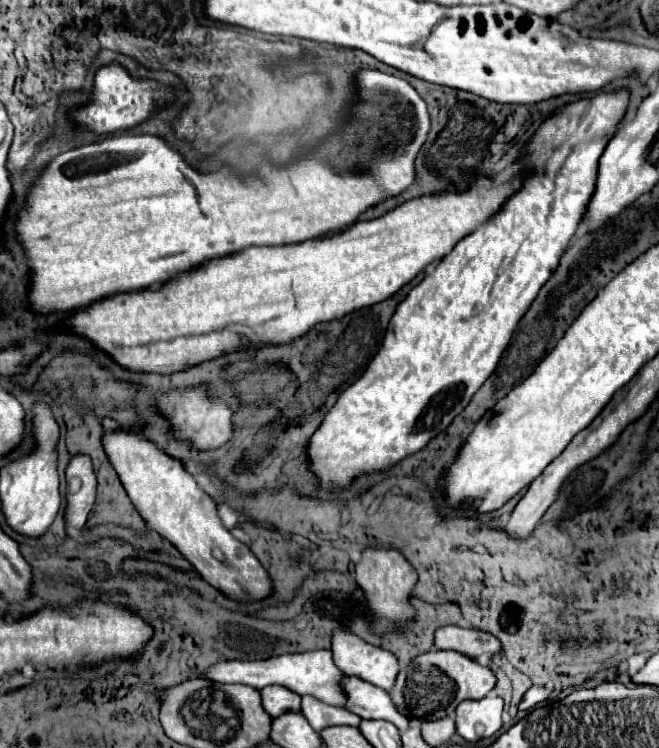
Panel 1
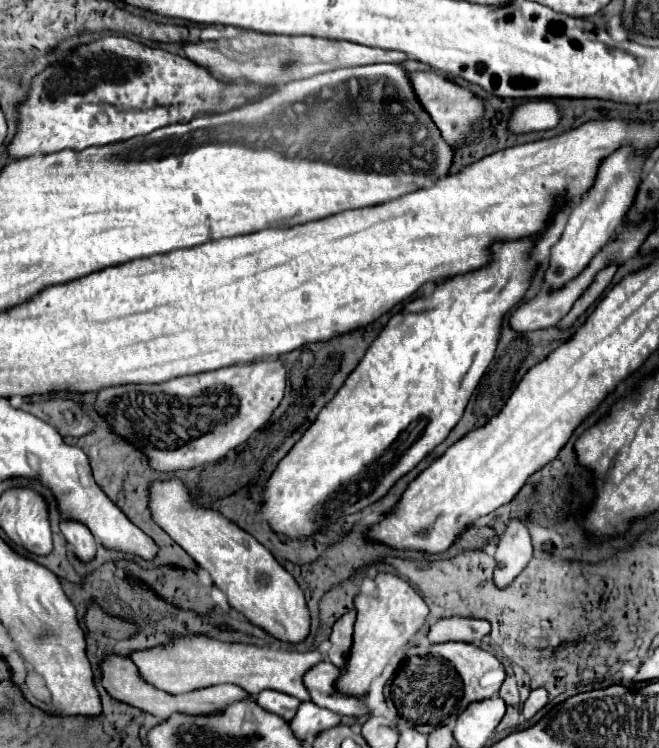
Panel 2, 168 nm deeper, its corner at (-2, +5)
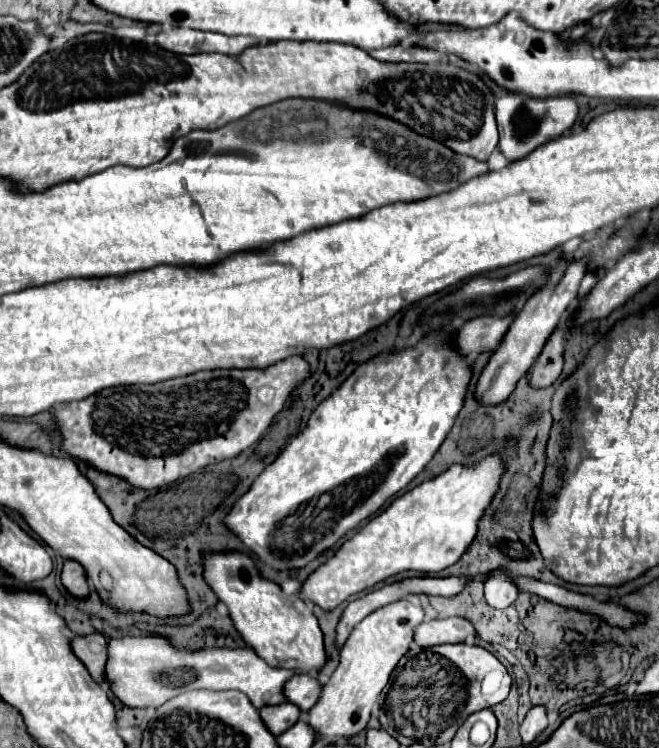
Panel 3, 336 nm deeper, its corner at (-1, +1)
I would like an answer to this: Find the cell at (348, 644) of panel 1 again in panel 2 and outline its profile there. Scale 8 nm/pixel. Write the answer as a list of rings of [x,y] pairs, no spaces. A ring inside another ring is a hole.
[[[352,608],[350,612],[346,612],[340,620],[336,620],[336,624],[332,626],[332,634],[330,634],[330,650],[328,650],[328,658],[334,666],[342,668],[346,654],[352,646],[352,628],[354,628],[354,616],[356,610]]]

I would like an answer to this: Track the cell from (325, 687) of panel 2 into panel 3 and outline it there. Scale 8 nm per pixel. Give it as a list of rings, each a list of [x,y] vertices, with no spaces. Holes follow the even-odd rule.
[[[301,672],[295,674],[291,680],[285,684],[285,696],[289,696],[289,702],[299,706],[299,710],[309,712],[321,698],[321,682],[317,676]]]

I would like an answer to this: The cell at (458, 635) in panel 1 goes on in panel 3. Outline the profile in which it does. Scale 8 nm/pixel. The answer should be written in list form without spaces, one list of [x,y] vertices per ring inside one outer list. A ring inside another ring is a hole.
[[[445,618],[445,620],[431,620],[417,628],[415,642],[421,648],[431,648],[437,644],[455,644],[455,642],[469,642],[475,638],[475,626],[465,618]]]

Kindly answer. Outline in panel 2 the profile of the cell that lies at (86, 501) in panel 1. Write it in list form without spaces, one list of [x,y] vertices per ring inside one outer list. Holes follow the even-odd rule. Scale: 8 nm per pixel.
[[[62,522],[60,530],[62,530],[66,542],[72,546],[74,556],[80,562],[92,562],[96,558],[96,540],[94,540],[92,532],[88,528],[84,528],[84,524]]]

